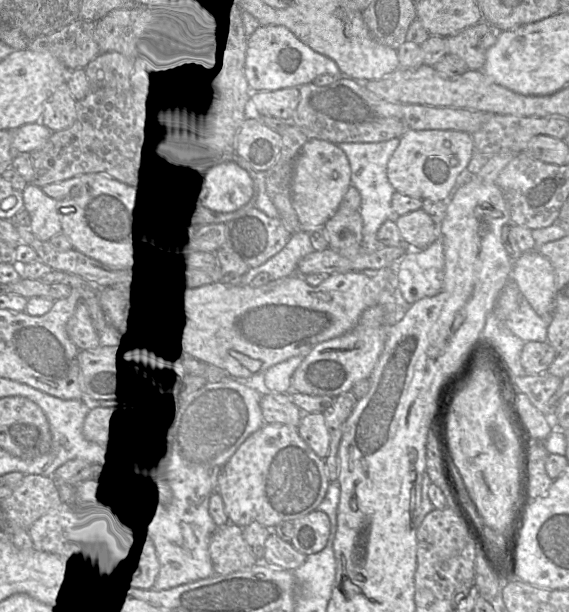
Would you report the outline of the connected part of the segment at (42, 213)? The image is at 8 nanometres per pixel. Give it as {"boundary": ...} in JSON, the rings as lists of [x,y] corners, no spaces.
{"boundary":[[[28,184],[22,191],[24,207],[31,216],[30,229],[42,241],[62,233],[58,201],[46,195],[41,187]]]}

